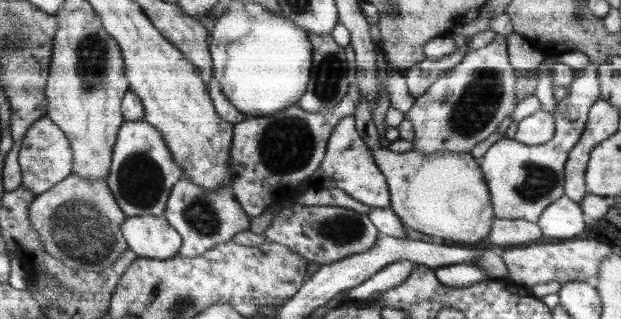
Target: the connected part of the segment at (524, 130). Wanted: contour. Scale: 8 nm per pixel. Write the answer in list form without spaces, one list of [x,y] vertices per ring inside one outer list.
[[[539,110],[518,122],[514,140],[525,147],[545,145],[553,138],[555,130],[554,116],[550,112]]]

